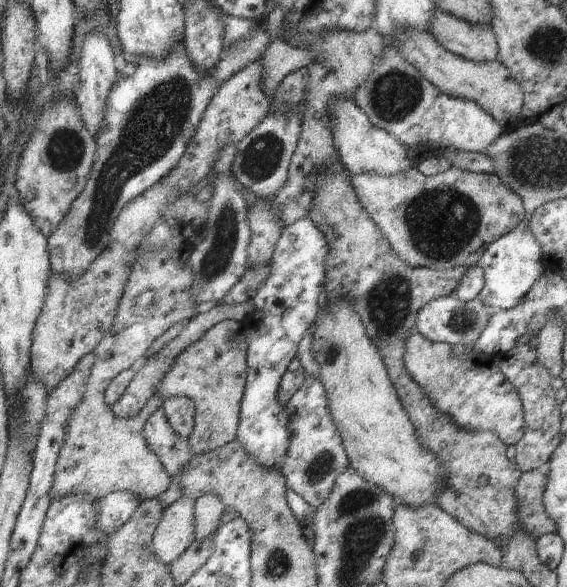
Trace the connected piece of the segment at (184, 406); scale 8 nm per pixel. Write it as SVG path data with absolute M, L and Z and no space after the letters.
M172 397L163 406L168 422L175 428L176 433L184 439L189 439L195 431L196 407L188 397Z

